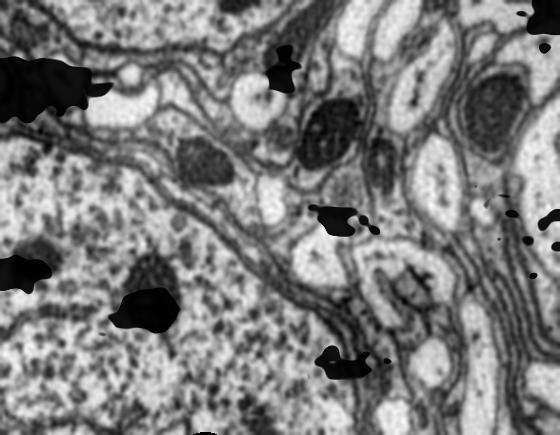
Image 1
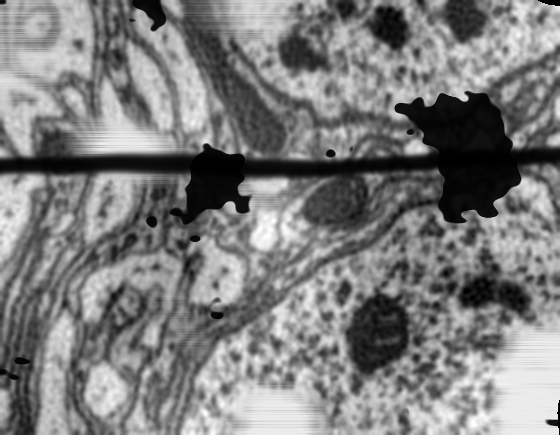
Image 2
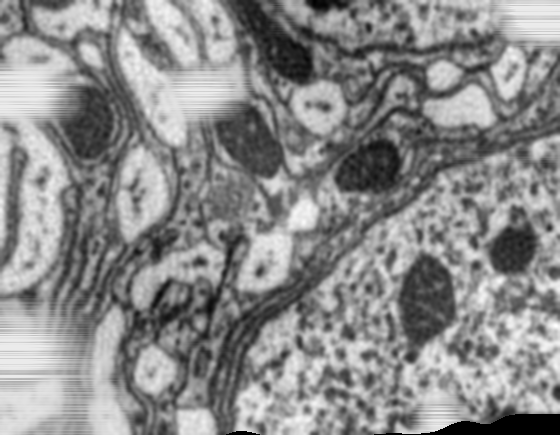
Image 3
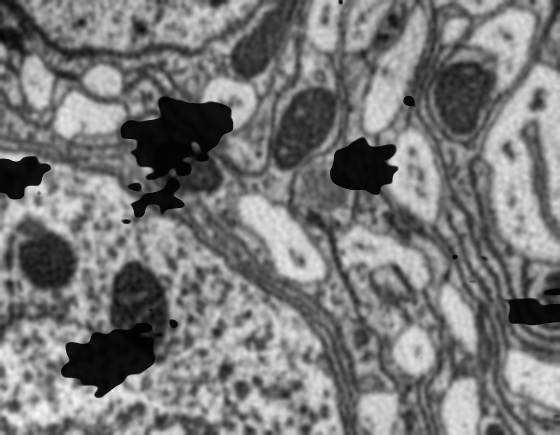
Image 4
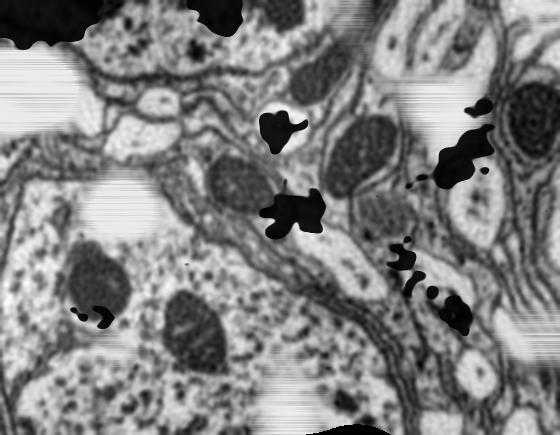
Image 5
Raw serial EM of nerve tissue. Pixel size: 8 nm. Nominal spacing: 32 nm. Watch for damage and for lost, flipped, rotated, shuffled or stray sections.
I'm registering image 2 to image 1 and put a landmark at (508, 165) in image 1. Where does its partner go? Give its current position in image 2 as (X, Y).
(46, 178)

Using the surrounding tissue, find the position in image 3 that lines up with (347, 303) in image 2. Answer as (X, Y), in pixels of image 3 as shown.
(397, 264)

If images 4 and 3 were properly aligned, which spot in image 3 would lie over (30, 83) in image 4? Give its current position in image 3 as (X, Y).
(516, 71)

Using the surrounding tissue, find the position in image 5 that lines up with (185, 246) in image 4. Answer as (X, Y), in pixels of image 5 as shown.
(237, 272)

